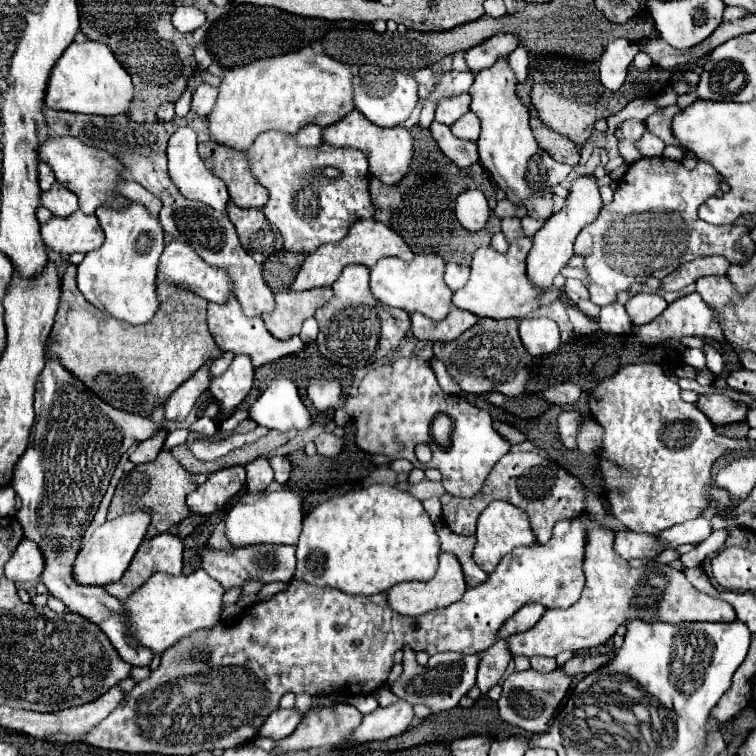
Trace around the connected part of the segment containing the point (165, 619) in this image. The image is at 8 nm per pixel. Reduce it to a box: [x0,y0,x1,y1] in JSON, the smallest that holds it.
[124,569,224,653]

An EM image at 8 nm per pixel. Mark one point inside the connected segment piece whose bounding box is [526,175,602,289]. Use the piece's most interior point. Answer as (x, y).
(553, 247)

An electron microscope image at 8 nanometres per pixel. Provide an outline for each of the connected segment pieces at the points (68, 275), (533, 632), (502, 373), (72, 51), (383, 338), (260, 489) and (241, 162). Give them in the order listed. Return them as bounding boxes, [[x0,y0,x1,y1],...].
[[46,263,222,417],[508,515,736,657],[434,319,532,397],[44,41,134,115],[316,265,410,369],[246,457,274,493],[198,141,268,207]]

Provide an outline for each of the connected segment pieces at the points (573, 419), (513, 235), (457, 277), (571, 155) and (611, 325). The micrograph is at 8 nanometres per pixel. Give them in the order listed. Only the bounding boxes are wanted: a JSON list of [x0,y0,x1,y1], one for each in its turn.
[[558,411,580,449],[502,217,522,243],[444,263,470,291],[530,115,580,165],[596,303,632,335]]

